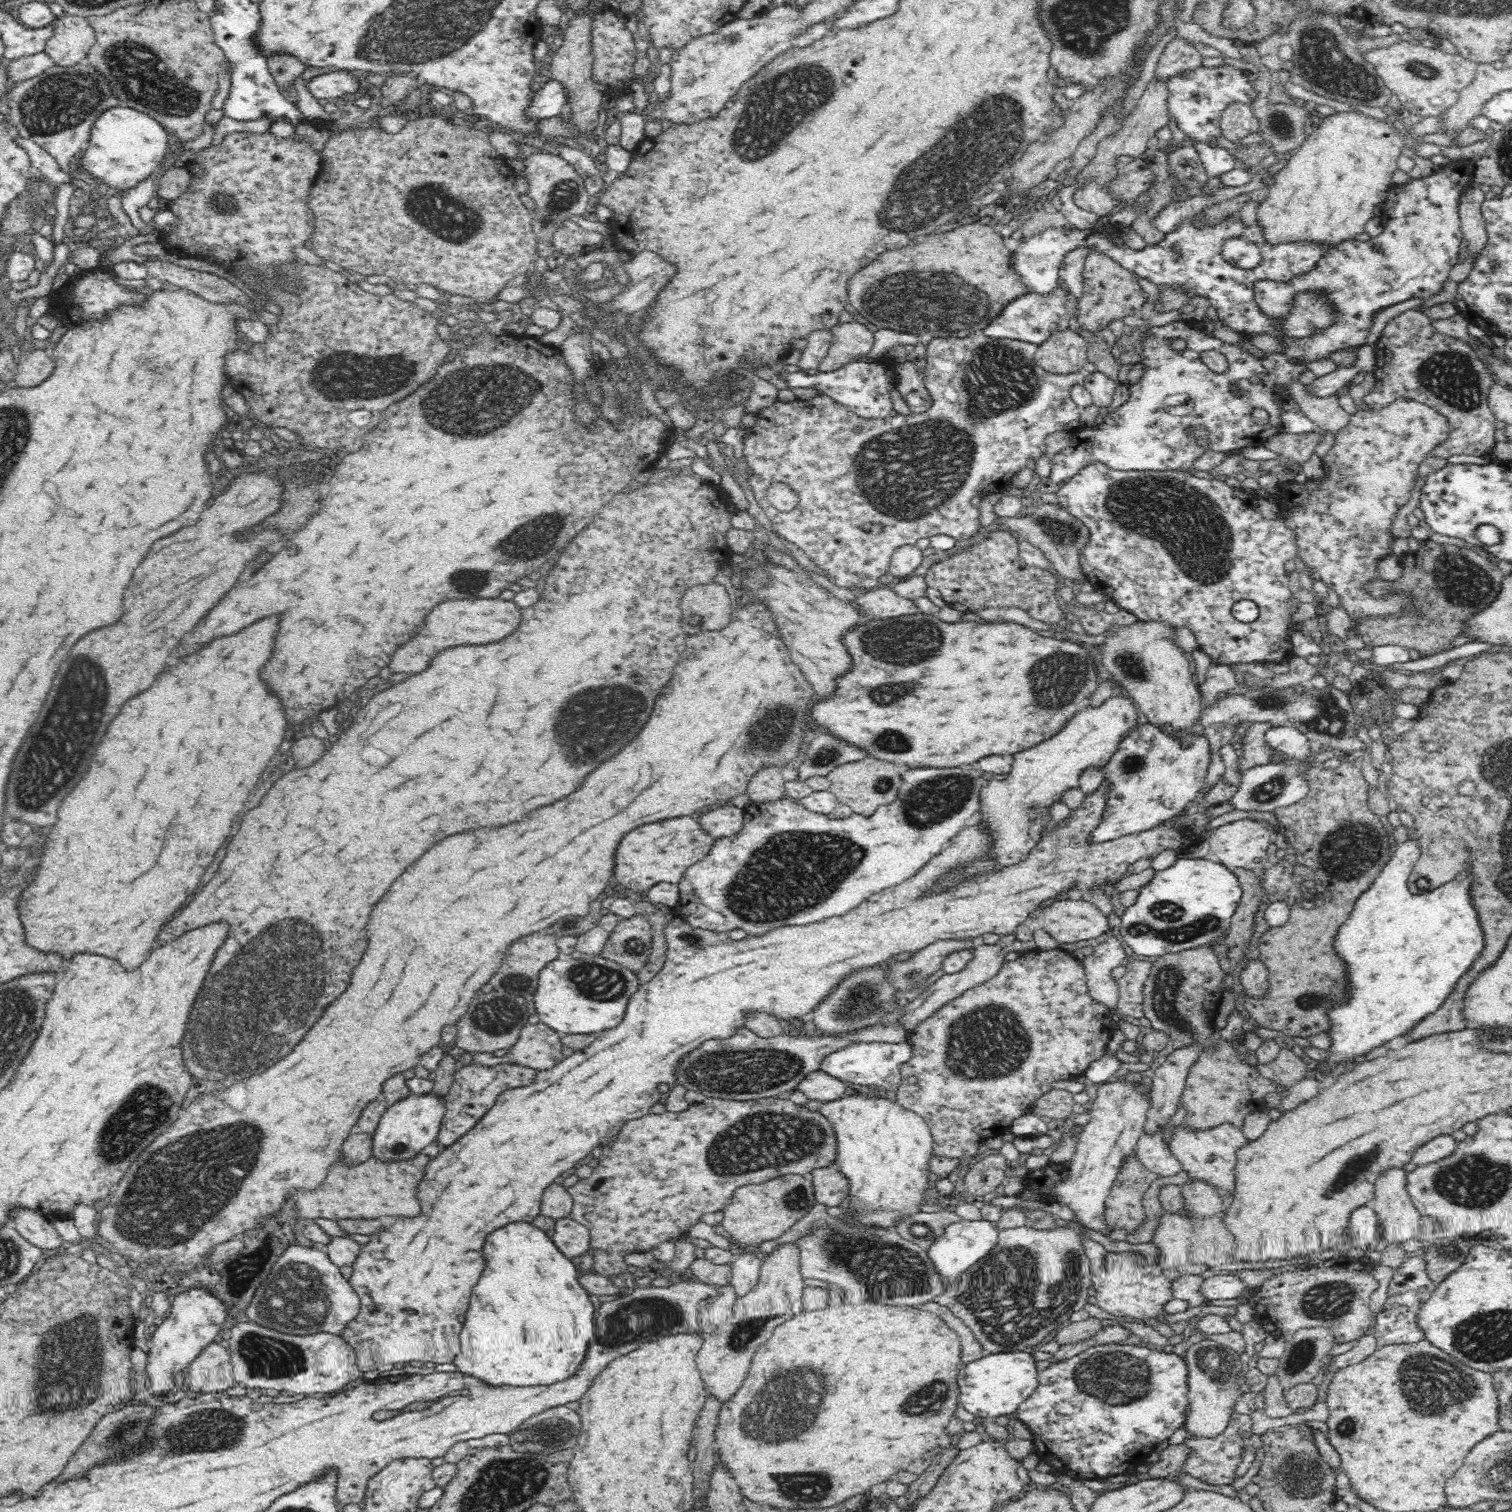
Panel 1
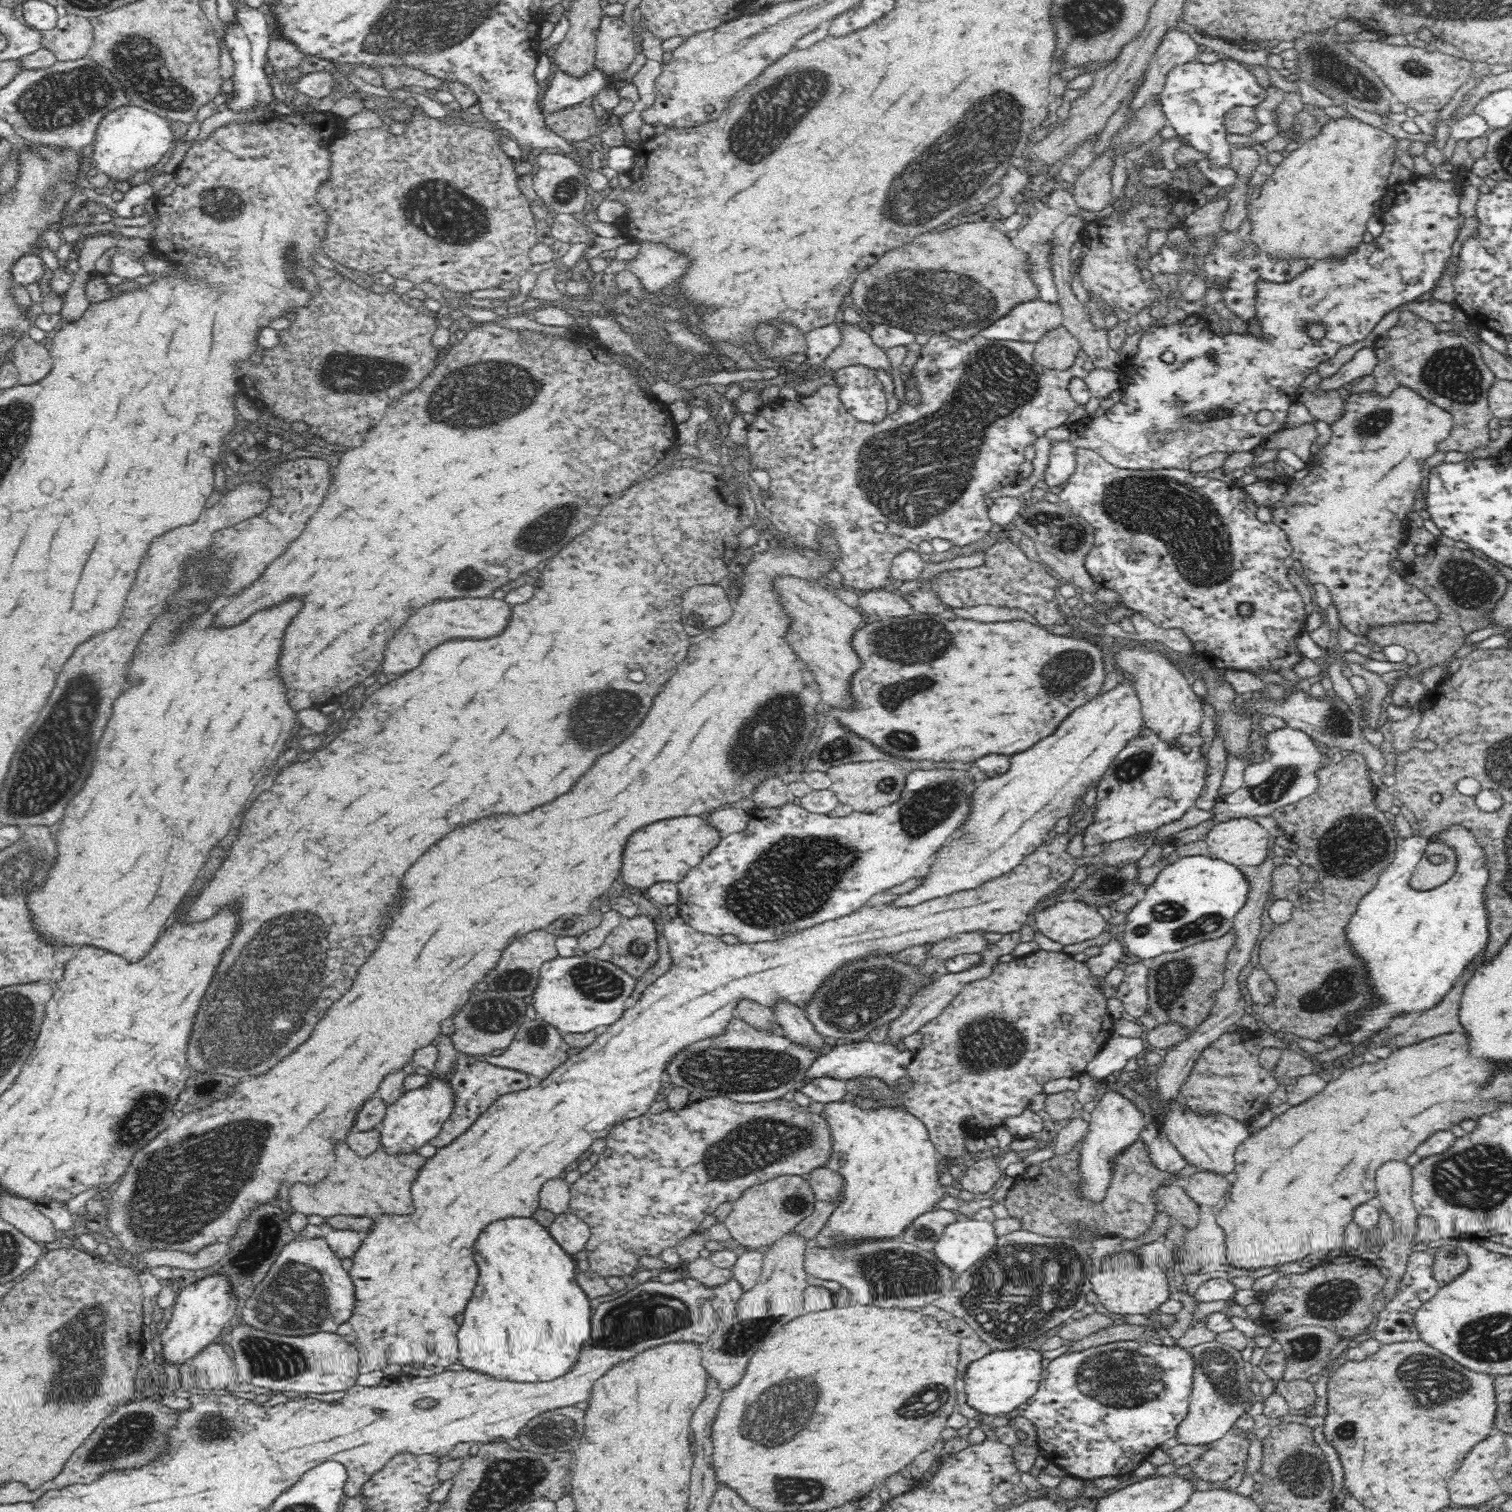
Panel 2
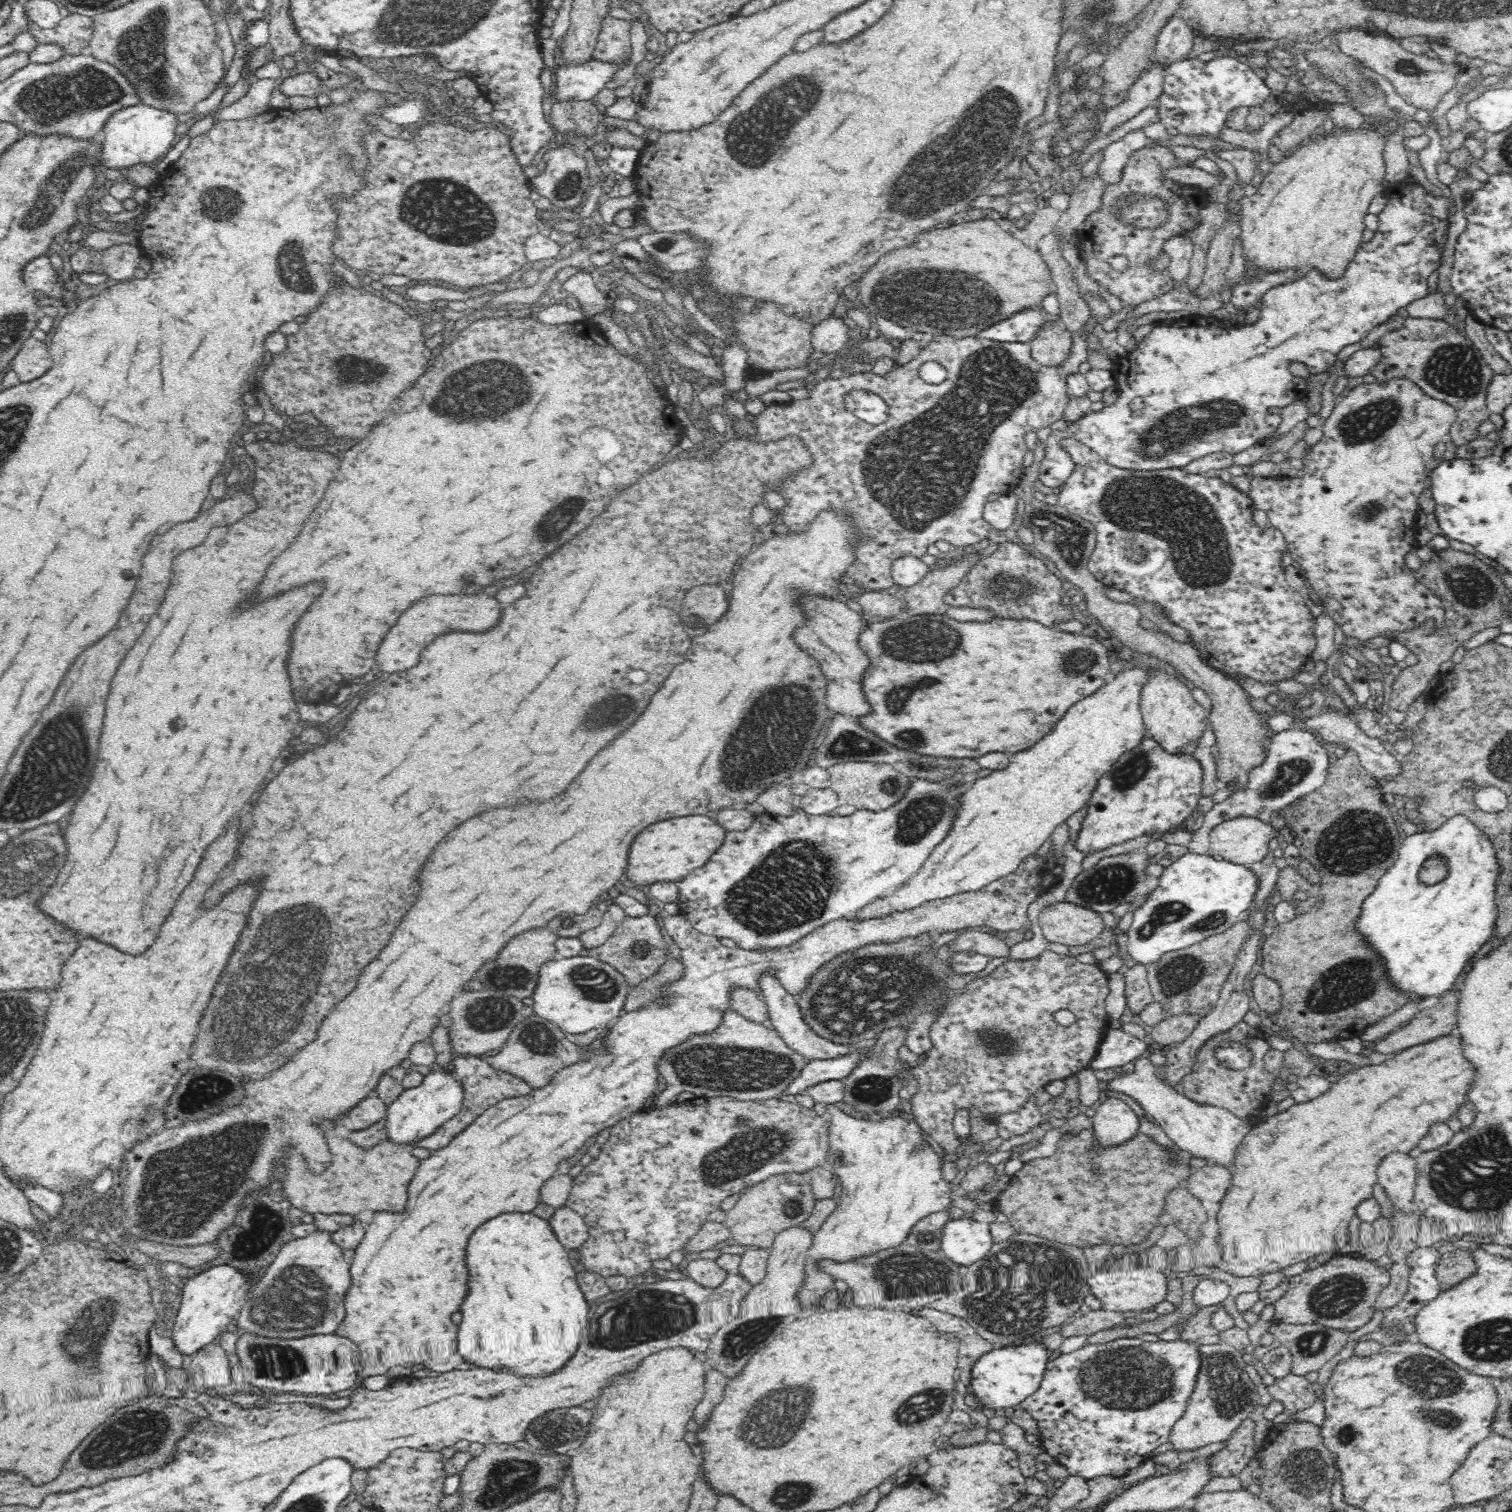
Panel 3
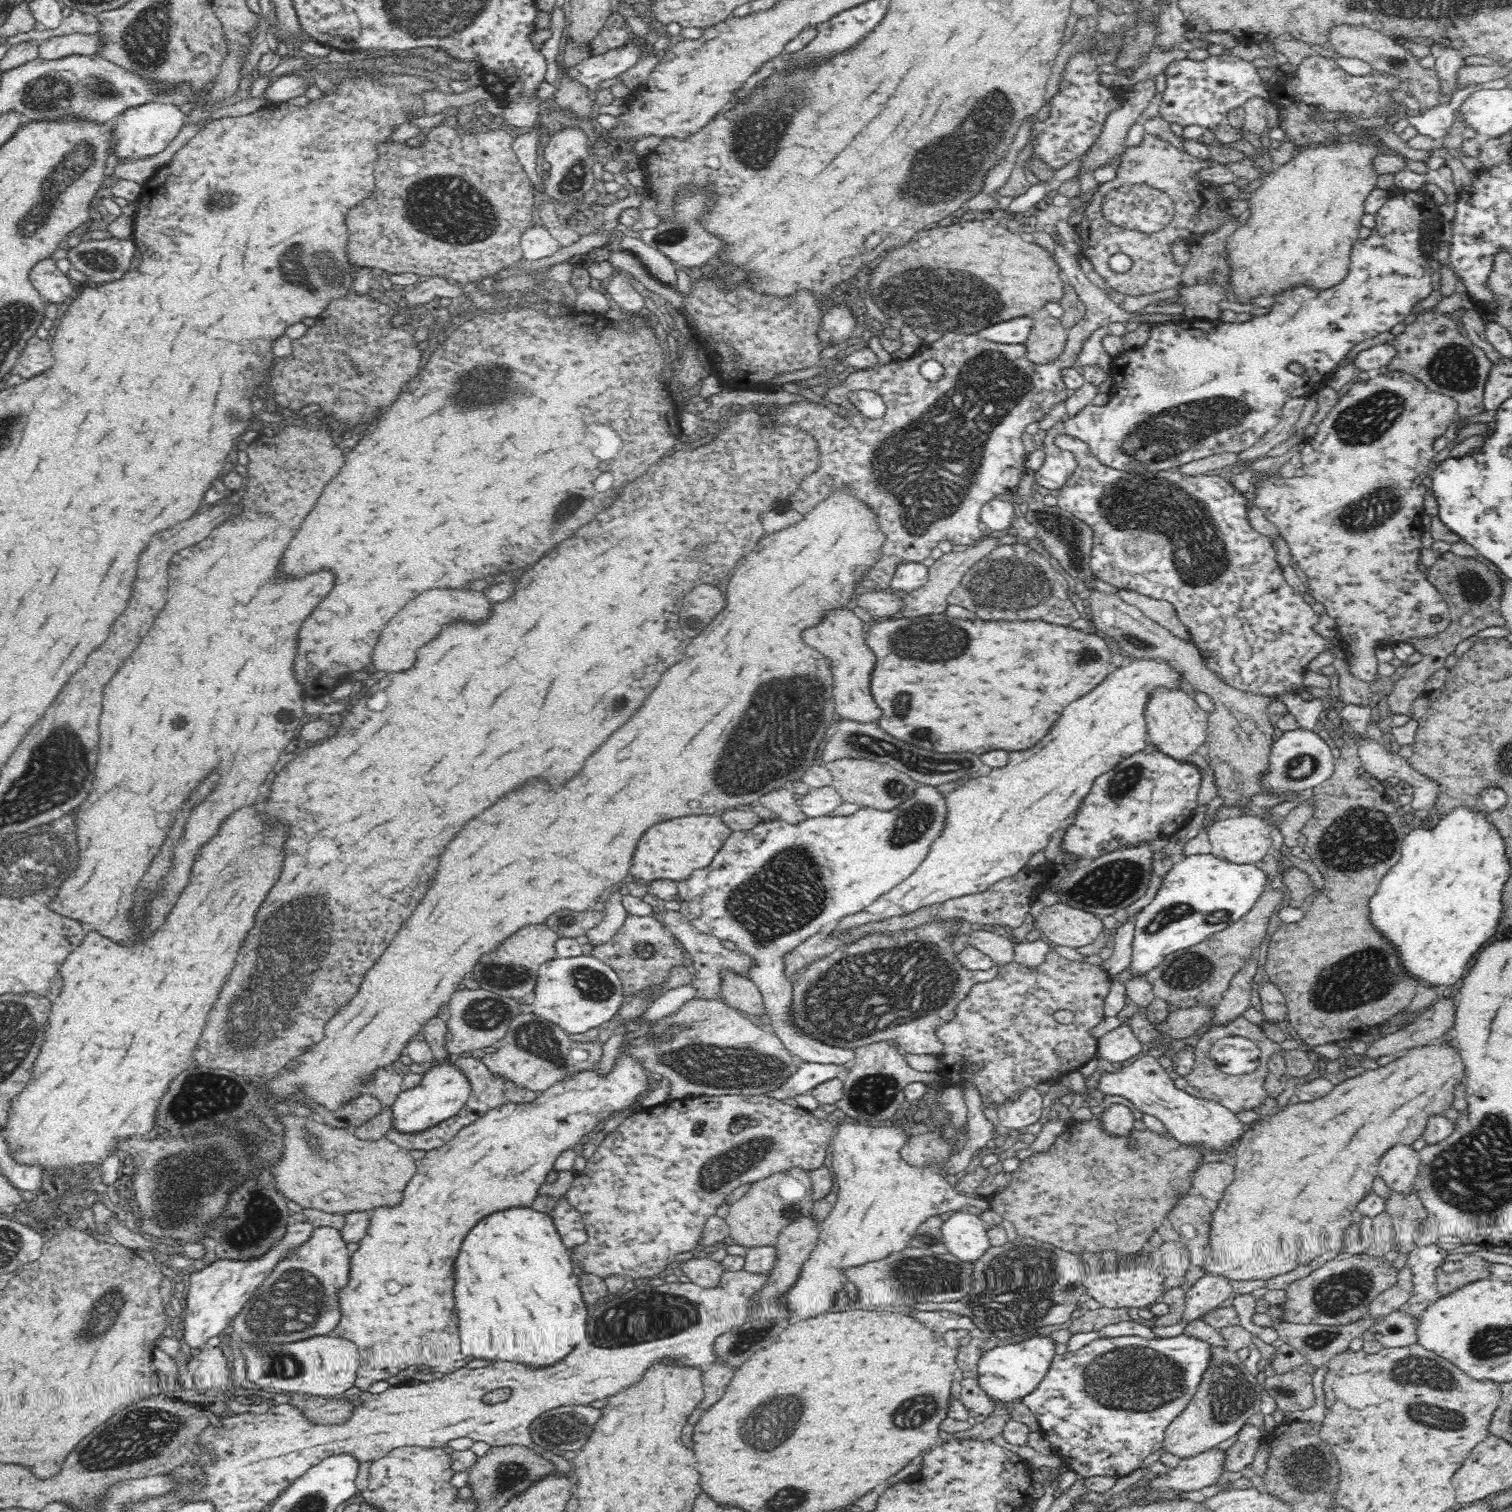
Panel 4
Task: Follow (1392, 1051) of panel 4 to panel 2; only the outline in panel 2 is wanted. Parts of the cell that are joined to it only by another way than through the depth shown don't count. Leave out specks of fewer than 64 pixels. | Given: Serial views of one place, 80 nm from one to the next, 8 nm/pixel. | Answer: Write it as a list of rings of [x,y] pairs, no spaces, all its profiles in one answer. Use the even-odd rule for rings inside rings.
[[[1459,978],[1454,986],[1442,997],[1442,1000],[1432,1008],[1426,1009],[1416,1021],[1402,1034],[1397,1034],[1388,1042],[1387,1039],[1377,1041],[1379,1045],[1404,1048],[1412,1044],[1418,1044],[1434,1036],[1450,1034],[1450,1030],[1458,1022],[1459,1006],[1462,991],[1466,981]]]

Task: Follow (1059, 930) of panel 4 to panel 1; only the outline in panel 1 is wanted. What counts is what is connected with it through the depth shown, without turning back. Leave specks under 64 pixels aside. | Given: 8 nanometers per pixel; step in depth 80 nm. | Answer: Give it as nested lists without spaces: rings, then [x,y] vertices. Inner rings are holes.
[[[1056,899],[1039,911],[1039,928],[1061,944],[1098,938],[1108,930],[1107,916],[1094,903],[1072,899]]]

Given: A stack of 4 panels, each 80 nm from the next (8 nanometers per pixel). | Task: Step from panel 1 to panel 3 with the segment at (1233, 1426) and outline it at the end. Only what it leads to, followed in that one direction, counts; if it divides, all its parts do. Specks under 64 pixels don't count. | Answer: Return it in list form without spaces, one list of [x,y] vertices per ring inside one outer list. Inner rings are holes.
[[[1246,1419],[1226,1441],[1226,1446],[1212,1454],[1212,1478],[1237,1476],[1242,1469],[1254,1460],[1256,1442],[1254,1442],[1255,1422]]]

